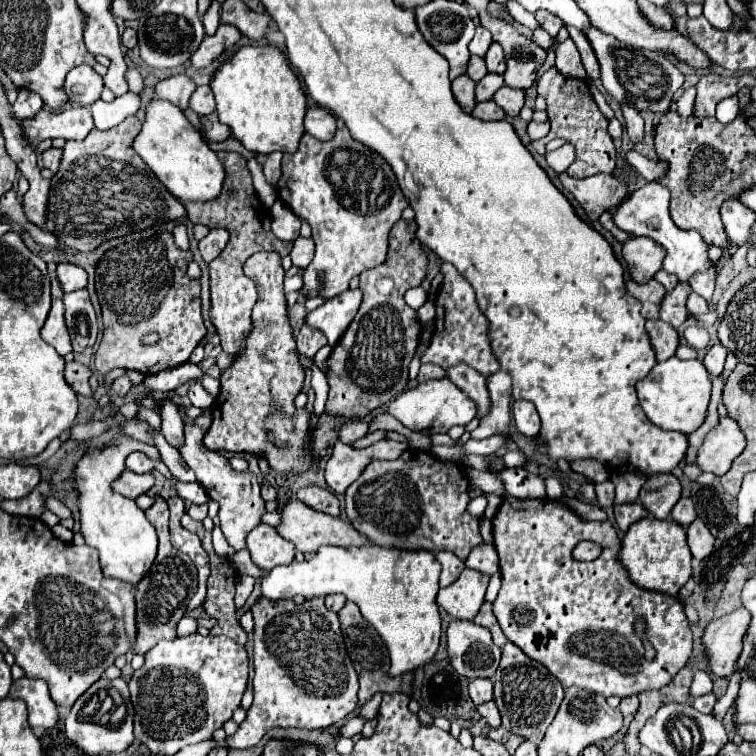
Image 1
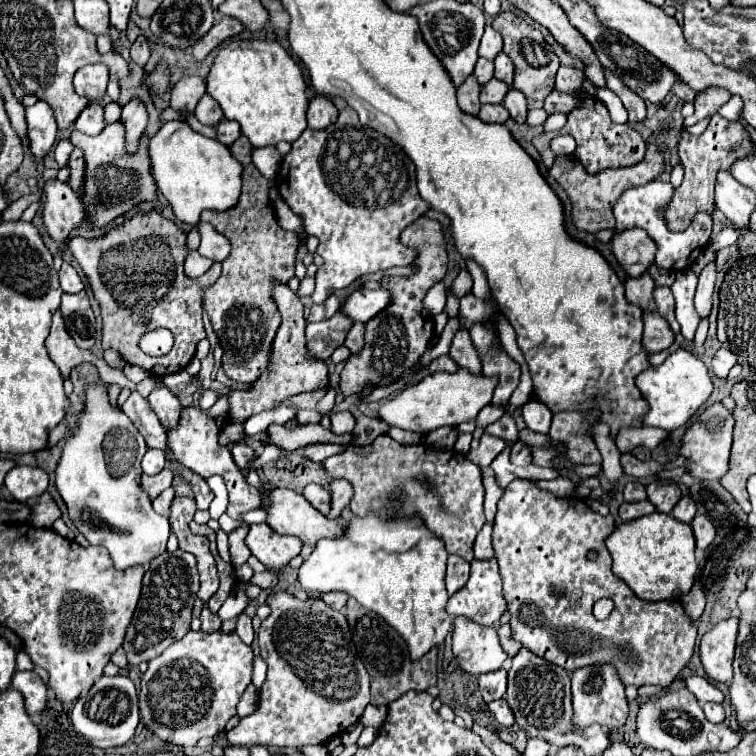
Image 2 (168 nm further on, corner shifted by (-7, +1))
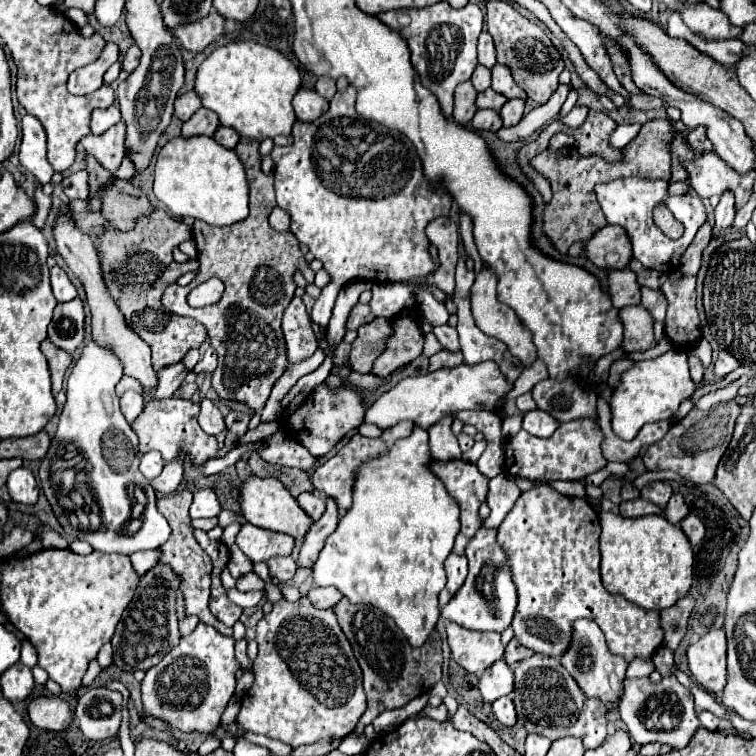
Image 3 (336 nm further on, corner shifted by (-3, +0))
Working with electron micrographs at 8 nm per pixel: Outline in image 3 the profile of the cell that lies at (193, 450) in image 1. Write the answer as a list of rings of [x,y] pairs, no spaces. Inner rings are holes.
[[[153,399],[145,403],[145,409],[139,417],[139,421],[135,421],[135,433],[139,437],[139,451],[147,453],[147,451],[159,451],[163,455],[163,461],[169,463],[177,457],[185,457],[191,461],[193,467],[201,467],[207,459],[215,457],[219,453],[219,445],[217,439],[203,433],[203,429],[197,423],[197,415],[199,415],[199,405],[187,399]]]

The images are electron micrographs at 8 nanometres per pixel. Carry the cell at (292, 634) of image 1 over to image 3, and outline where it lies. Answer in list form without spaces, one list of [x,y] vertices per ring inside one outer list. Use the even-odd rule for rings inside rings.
[[[301,597],[295,603],[281,599],[273,603],[273,611],[257,623],[257,643],[259,655],[255,659],[255,683],[245,693],[235,721],[243,735],[259,733],[279,739],[291,747],[299,747],[323,739],[343,739],[355,729],[367,707],[363,673],[345,633],[337,623],[337,615],[331,609],[319,611],[307,597]]]

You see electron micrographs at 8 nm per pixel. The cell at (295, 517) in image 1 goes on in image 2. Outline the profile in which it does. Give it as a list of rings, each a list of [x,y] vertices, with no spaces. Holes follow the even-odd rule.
[[[275,488],[267,496],[269,496],[269,504],[265,508],[265,512],[267,512],[265,522],[277,534],[281,534],[281,532],[301,532],[301,534],[291,534],[291,536],[297,536],[303,544],[309,544],[309,546],[315,546],[317,540],[321,540],[321,538],[333,538],[333,536],[339,538],[343,534],[341,520],[327,520],[321,512],[311,508],[311,504],[301,494],[287,490],[287,488]]]

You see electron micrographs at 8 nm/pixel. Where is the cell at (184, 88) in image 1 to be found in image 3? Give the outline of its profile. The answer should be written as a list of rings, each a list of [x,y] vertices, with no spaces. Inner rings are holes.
[[[187,91],[187,93],[183,93],[183,95],[179,95],[177,99],[175,99],[175,117],[179,117],[181,121],[187,121],[187,119],[191,119],[191,115],[197,111],[201,107],[201,99],[199,99],[199,95],[195,93],[195,91]]]

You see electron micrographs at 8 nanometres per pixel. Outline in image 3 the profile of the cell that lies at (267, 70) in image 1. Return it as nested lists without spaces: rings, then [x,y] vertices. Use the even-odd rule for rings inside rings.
[[[235,41],[215,49],[201,63],[195,79],[195,91],[199,93],[203,107],[215,111],[221,125],[233,127],[241,137],[257,141],[267,137],[273,139],[277,135],[291,135],[297,119],[311,123],[327,113],[329,101],[325,97],[321,97],[317,91],[299,87],[299,69],[283,53],[255,41]]]

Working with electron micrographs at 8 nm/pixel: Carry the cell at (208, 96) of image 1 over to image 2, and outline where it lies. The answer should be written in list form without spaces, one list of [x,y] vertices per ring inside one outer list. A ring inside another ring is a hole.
[[[203,96],[195,108],[195,116],[205,126],[217,126],[223,120],[223,110],[211,96]]]

